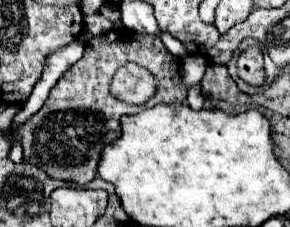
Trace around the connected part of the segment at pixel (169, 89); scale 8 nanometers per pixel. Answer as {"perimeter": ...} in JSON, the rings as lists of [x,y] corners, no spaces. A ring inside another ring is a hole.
{"perimeter":[[[127,28],[105,32],[85,44],[83,58],[59,78],[43,108],[23,124],[23,160],[55,180],[89,184],[97,178],[103,148],[121,136],[119,120],[123,114],[137,114],[159,102],[185,102],[185,98],[187,90],[179,82],[179,60],[165,50],[159,38],[135,34]],[[129,62],[147,68],[157,80],[155,96],[139,106],[115,100],[109,88],[115,72]]]}

